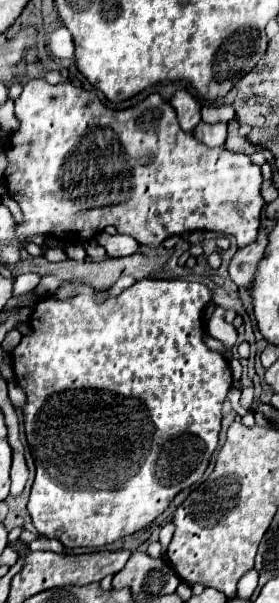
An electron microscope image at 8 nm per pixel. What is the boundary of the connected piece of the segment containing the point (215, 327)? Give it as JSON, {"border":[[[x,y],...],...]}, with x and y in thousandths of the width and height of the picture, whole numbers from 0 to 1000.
{"border":[[[796,509],[767,512],[767,519],[753,522],[753,529],[738,536],[738,546],[767,562],[796,566],[817,579],[832,579],[846,572],[846,546],[803,532],[803,512]]]}

